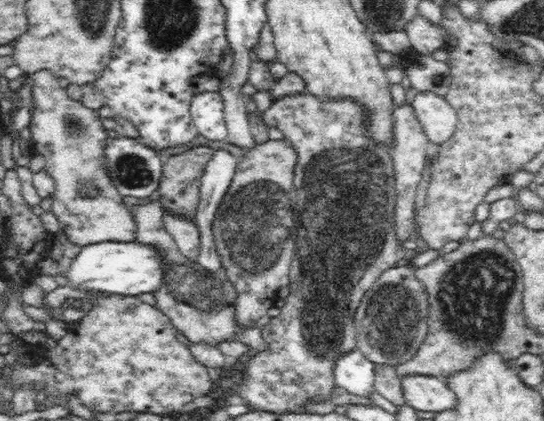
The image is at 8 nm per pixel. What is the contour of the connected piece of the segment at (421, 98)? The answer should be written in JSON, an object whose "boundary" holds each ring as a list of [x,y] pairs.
{"boundary":[[[432,91],[419,92],[411,105],[431,143],[443,143],[453,135],[458,115],[445,97]]]}

